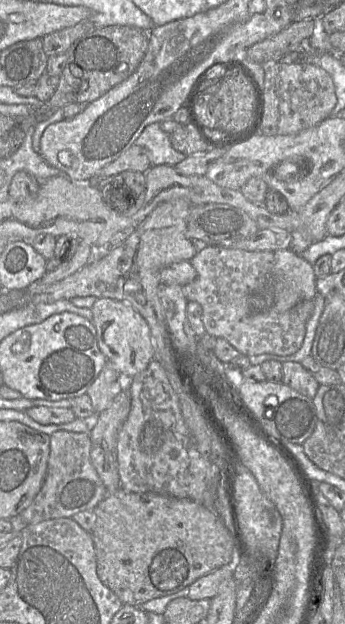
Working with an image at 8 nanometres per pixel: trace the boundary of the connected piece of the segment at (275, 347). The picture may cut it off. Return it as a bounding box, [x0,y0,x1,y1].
[183,245,314,357]

